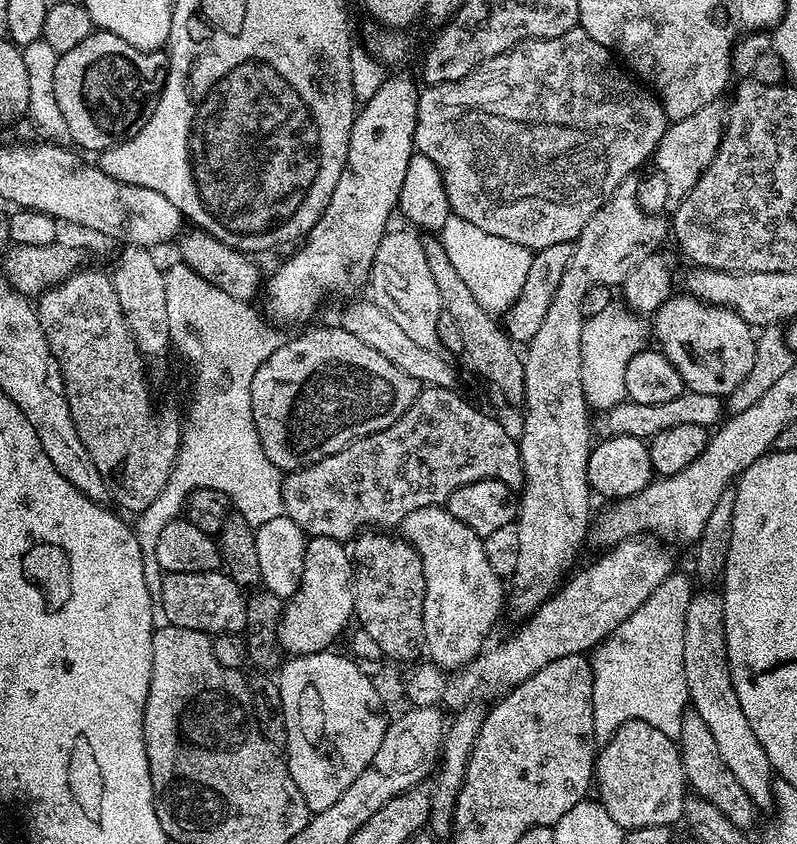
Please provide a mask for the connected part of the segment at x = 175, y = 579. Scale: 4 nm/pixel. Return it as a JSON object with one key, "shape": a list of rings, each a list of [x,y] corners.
{"shape":[[[223,571],[170,572],[162,582],[162,606],[169,624],[209,634],[243,633],[248,601],[241,587]]]}

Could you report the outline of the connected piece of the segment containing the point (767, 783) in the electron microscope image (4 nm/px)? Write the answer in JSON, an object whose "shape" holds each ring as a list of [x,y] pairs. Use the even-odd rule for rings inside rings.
{"shape":[[[697,591],[686,610],[686,642],[682,650],[682,658],[686,666],[686,686],[691,707],[706,722],[714,743],[718,745],[718,754],[722,754],[722,762],[730,766],[730,774],[738,778],[742,790],[750,794],[752,803],[757,809],[771,809],[774,804],[774,773],[770,766],[770,758],[766,758],[766,750],[762,750],[762,742],[750,730],[750,722],[746,722],[746,714],[742,710],[742,702],[738,702],[738,694],[734,694],[734,682],[730,678],[728,651],[726,650],[726,630],[724,629],[724,598],[719,591]]]}

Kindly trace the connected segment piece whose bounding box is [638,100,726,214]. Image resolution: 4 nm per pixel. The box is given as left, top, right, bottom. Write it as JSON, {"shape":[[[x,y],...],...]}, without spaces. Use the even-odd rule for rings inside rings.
{"shape":[[[720,100],[710,102],[690,114],[690,118],[682,118],[669,123],[662,134],[656,151],[650,161],[656,167],[656,173],[648,176],[638,188],[640,205],[649,214],[671,214],[676,207],[690,194],[690,190],[698,182],[709,162],[716,156],[718,146],[724,137],[726,108]]]}

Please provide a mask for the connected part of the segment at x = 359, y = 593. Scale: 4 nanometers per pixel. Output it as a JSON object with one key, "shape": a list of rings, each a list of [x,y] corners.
{"shape":[[[364,530],[351,541],[354,620],[364,627],[365,634],[376,643],[378,651],[385,652],[392,660],[412,662],[424,648],[424,563],[413,544],[399,535],[392,535],[396,534]]]}

